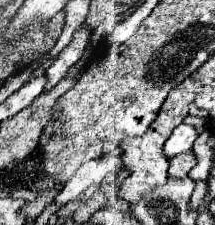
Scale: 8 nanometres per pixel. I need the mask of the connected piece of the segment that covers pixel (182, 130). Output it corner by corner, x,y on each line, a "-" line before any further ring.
179,124
173,134
169,136
169,140
165,142
165,148
163,148
163,154
167,158
173,158
181,152
187,152
193,148
193,142
197,138
197,132
193,126
187,126
187,124

